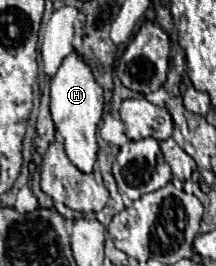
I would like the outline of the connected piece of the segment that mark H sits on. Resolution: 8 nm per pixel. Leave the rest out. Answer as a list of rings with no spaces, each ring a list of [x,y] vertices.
[[[72,51],[62,61],[58,73],[50,83],[50,113],[58,133],[64,139],[68,159],[84,173],[90,173],[96,161],[96,153],[98,153],[96,131],[102,119],[102,109],[104,109],[102,87],[96,83],[92,69],[86,65],[86,61],[82,61],[82,57],[76,51]]]

